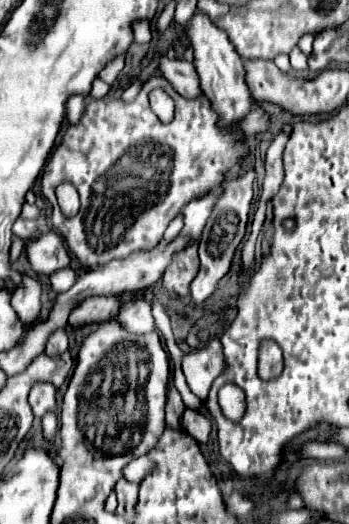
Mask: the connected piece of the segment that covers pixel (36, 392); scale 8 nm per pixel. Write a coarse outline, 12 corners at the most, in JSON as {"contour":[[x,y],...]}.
{"contour":[[35,384],[29,404],[35,418],[57,412],[55,386]]}

